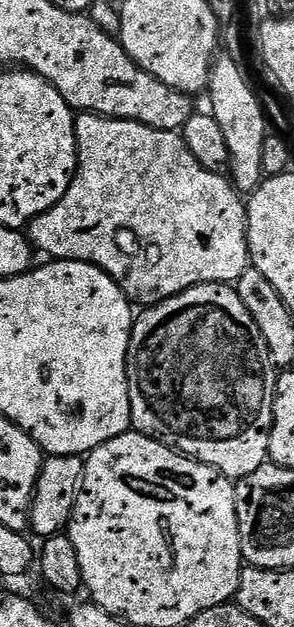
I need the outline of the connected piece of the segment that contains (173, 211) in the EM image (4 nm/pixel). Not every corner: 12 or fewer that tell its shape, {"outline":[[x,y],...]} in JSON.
{"outline":[[81,112],[27,226],[140,307],[250,267],[248,210],[183,136]]}

